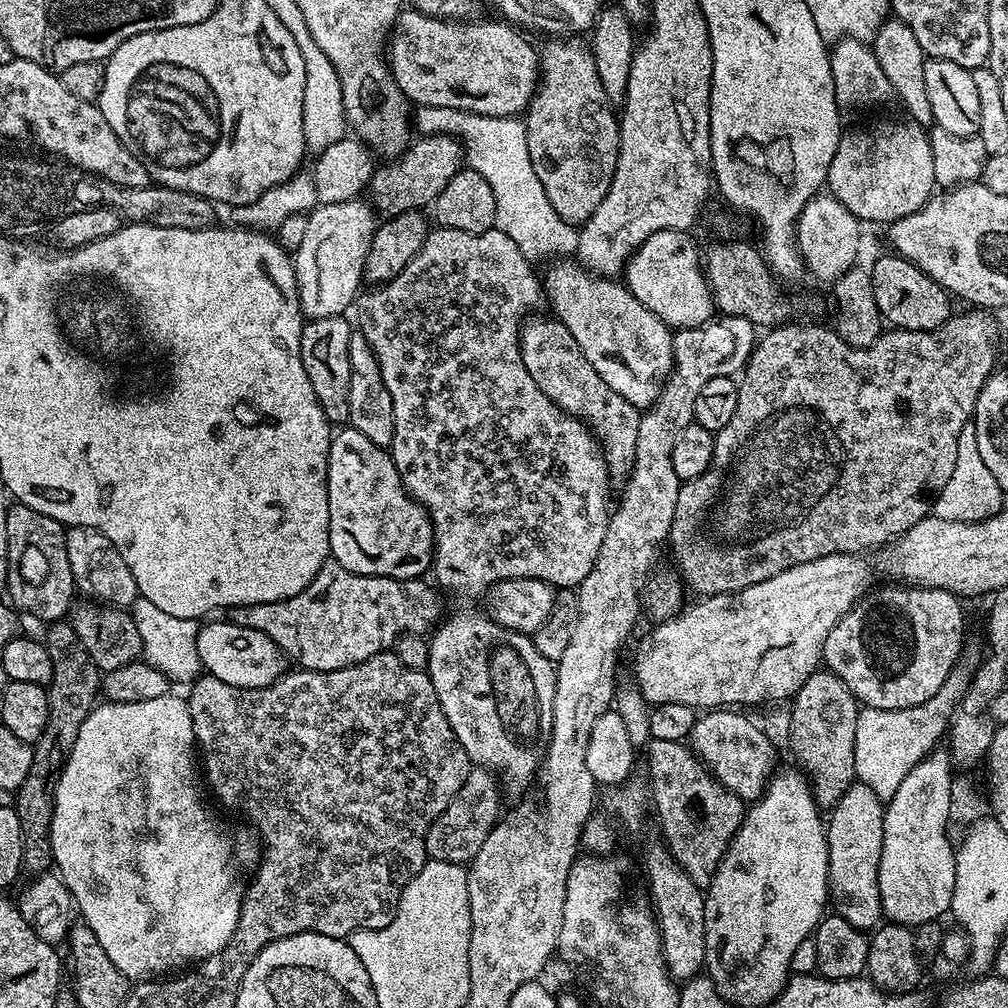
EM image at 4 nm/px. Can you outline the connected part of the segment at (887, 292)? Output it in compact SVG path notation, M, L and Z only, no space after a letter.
M880 256L870 264L870 271L874 302L881 317L887 323L889 320L892 323L889 325L893 329L905 328L915 332L938 330L938 326L945 324L954 314L950 293L941 284L934 282L934 278L930 278L919 266L911 264L903 256Z

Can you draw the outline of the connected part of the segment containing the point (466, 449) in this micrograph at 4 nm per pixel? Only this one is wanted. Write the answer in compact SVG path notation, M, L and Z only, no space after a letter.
M495 226L488 232L437 227L429 231L424 245L418 250L418 254L414 254L414 258L410 258L410 262L406 262L406 270L402 270L402 274L368 290L372 292L361 291L354 301L355 323L358 325L359 335L363 336L371 348L372 355L376 358L376 367L380 369L380 380L390 394L394 414L394 438L390 445L392 461L409 496L427 510L428 517L432 520L434 555L430 569L430 576L433 576L431 579L441 589L449 588L452 592L484 594L499 580L514 578L538 578L557 589L575 589L584 581L586 574L590 574L590 566L594 566L594 558L598 558L598 546L602 546L602 538L606 538L610 515L610 477L600 445L583 420L568 415L557 404L550 402L550 398L546 398L542 390L538 390L534 378L530 378L522 362L520 326L529 314L539 309L536 307L540 300L542 304L542 280L531 267L533 265L530 260L522 254L514 239Z

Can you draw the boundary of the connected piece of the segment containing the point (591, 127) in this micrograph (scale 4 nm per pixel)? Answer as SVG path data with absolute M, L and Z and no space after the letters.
M580 38L549 40L552 41L538 52L540 78L536 81L536 92L528 103L526 119L523 121L526 143L530 163L558 217L566 223L579 226L588 221L594 210L598 210L602 198L606 198L606 190L610 190L620 149L620 121L614 111L613 101L608 100L606 90L602 90L602 78L598 78L591 47L585 41L583 44Z

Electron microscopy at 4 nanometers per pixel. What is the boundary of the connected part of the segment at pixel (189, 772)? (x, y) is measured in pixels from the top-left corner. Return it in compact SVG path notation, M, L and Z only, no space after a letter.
M169 694L162 698L150 698L150 702L100 702L89 712L86 722L82 722L82 730L78 730L78 738L74 738L74 746L60 772L56 794L52 798L54 814L52 826L48 829L48 837L52 843L52 862L60 879L70 890L83 923L88 924L90 930L94 930L110 962L114 962L114 966L118 966L118 970L122 970L122 974L127 976L129 981L143 982L149 978L160 978L171 973L168 971L179 964L191 965L213 956L222 950L222 946L226 946L226 942L230 942L238 926L238 914L246 891L246 877L257 867L262 852L258 847L257 837L251 831L248 833L244 828L231 828L222 817L216 816L207 799L209 800L209 797L202 783L202 772L198 767L194 722L190 718L188 702L183 695Z

